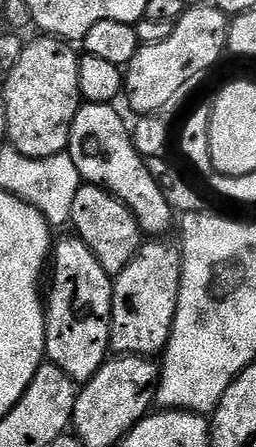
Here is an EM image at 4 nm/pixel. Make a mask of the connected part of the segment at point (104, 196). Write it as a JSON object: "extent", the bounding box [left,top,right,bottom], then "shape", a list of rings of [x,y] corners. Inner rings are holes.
{"extent":[70,183,144,279],"shape":[[[84,183],[80,191],[76,191],[70,225],[76,236],[86,244],[88,251],[96,255],[100,267],[104,267],[104,271],[112,279],[117,277],[120,271],[124,271],[128,263],[132,263],[139,247],[144,244],[142,228],[138,226],[138,220],[132,215],[130,208],[98,185]]]}

